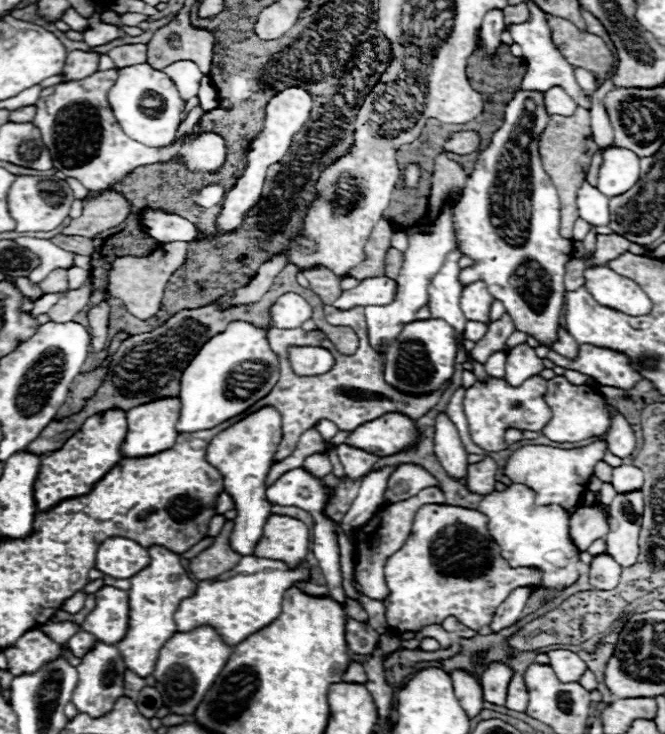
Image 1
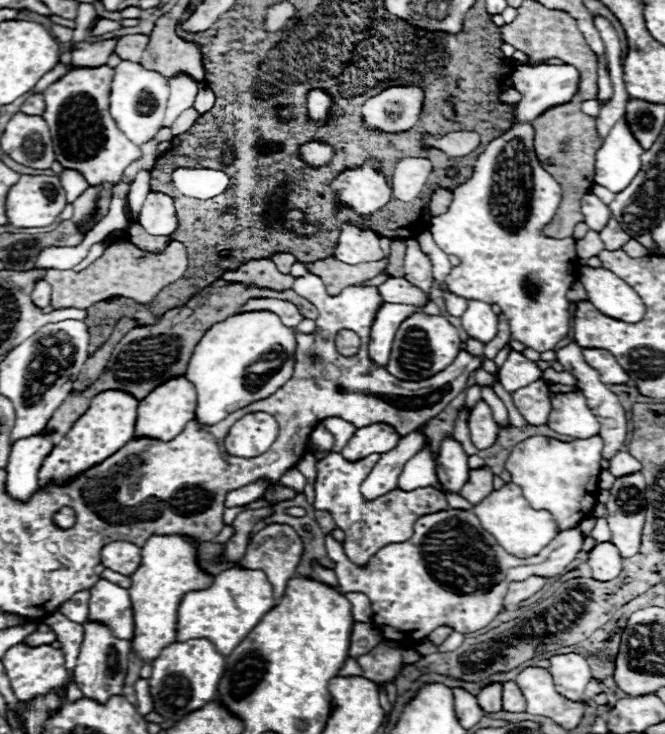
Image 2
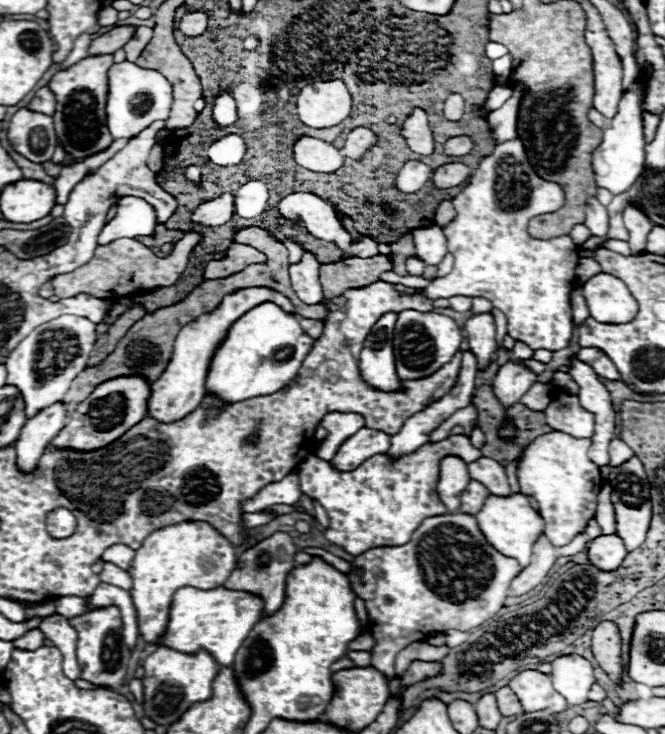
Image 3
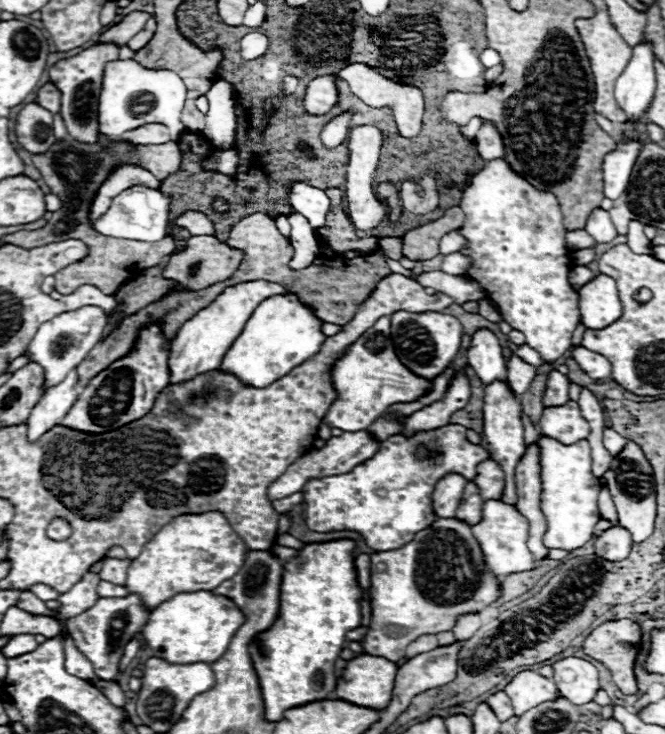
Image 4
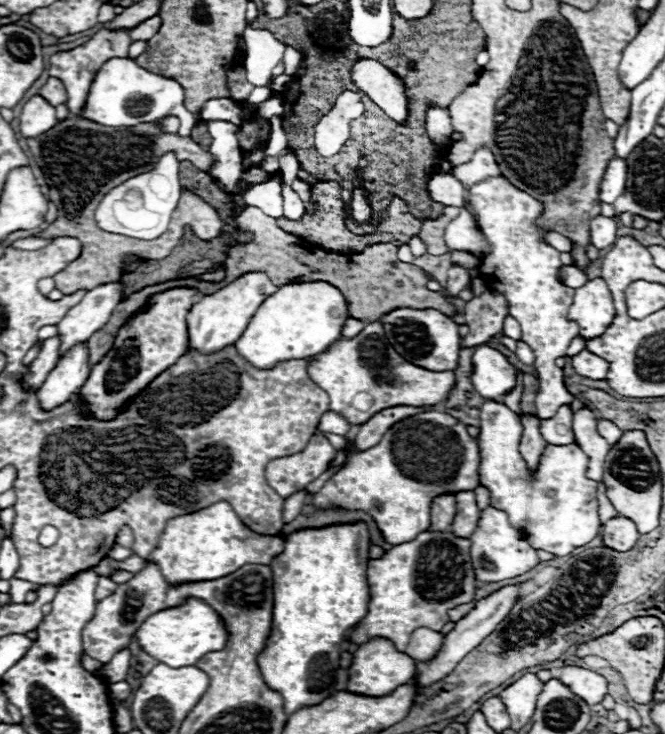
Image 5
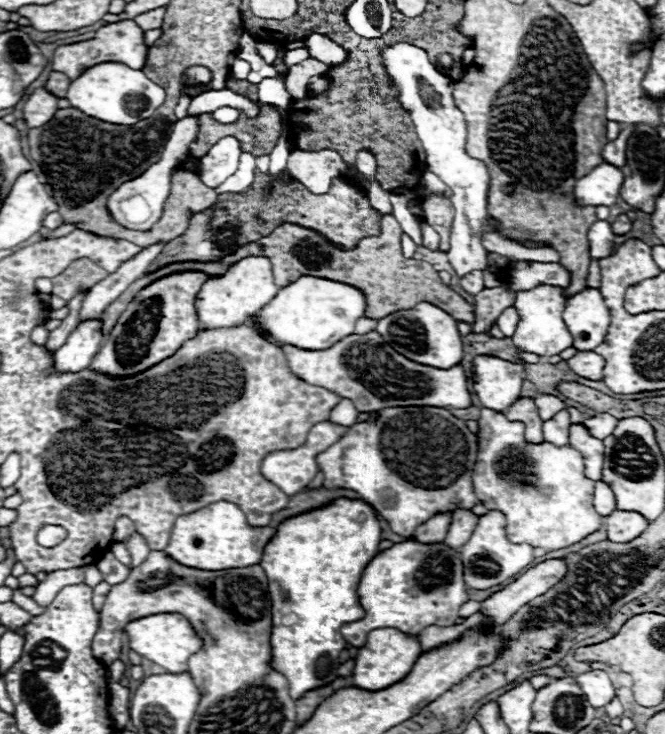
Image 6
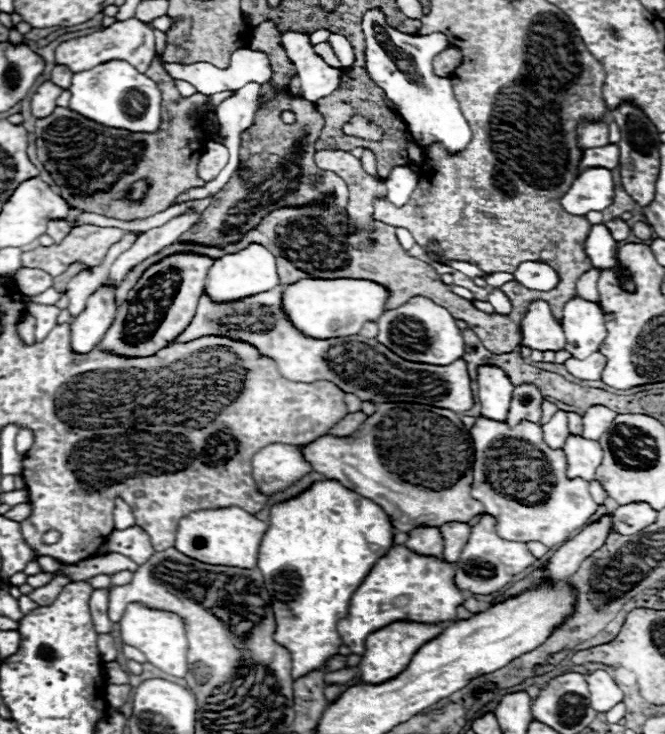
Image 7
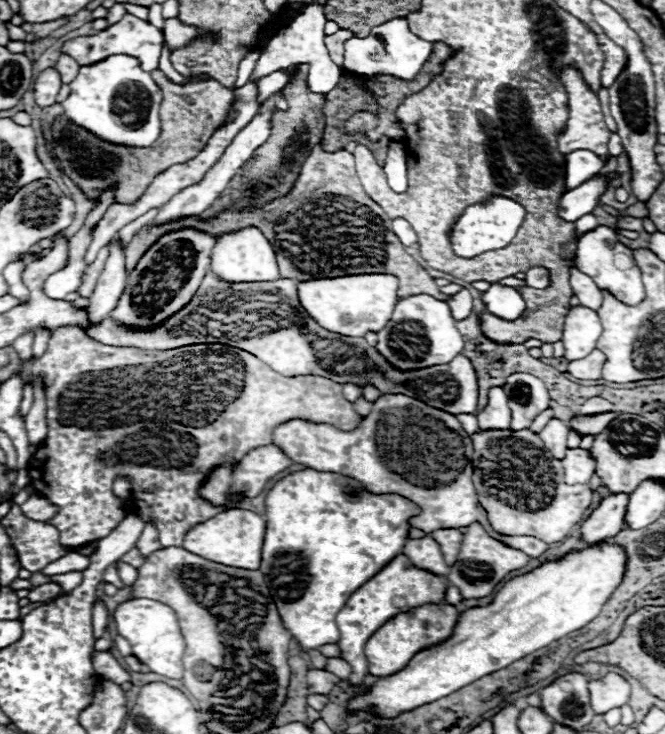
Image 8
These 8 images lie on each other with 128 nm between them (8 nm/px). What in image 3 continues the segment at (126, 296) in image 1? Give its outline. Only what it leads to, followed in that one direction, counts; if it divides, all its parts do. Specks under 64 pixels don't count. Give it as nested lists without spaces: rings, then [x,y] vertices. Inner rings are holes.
[[[184,234],[184,238],[174,244],[170,256],[158,258],[142,242],[134,238],[120,238],[106,246],[98,246],[94,258],[86,266],[80,266],[68,274],[58,274],[50,282],[58,298],[72,298],[76,294],[88,294],[94,298],[116,298],[134,292],[154,290],[166,284],[174,284],[182,276],[188,264],[188,256],[198,242],[200,242],[198,234]],[[132,284],[136,284],[136,288],[132,288]]]

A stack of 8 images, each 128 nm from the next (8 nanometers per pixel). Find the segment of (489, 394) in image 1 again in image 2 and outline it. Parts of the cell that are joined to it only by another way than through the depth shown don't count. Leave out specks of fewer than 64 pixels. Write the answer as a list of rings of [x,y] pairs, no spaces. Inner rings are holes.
[[[542,378],[512,392],[512,404],[520,410],[520,414],[524,414],[524,420],[530,426],[542,426],[548,424],[548,414],[552,410],[550,406],[550,390],[548,390],[548,382],[544,382]],[[484,400],[476,402],[476,406],[470,410],[468,424],[470,424],[472,442],[474,442],[474,446],[478,450],[486,450],[486,448],[496,444],[496,440],[498,440],[498,426],[496,426],[496,422],[492,418],[490,406]]]

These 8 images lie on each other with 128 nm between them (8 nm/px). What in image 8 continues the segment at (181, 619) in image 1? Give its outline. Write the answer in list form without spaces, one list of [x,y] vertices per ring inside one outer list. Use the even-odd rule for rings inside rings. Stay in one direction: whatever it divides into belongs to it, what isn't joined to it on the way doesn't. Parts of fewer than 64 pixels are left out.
[[[136,598],[136,600],[122,602],[112,616],[116,622],[118,634],[130,642],[134,656],[140,662],[144,662],[156,674],[176,678],[176,680],[182,678],[182,672],[184,672],[182,656],[184,656],[186,644],[178,626],[176,612],[170,606],[150,598]]]

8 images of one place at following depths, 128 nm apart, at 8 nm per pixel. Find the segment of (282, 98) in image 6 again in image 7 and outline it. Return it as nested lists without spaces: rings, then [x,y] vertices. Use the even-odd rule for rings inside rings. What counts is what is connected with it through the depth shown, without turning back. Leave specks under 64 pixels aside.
[[[240,48],[236,52],[232,52],[232,58],[230,58],[230,66],[226,70],[220,70],[208,62],[196,62],[196,64],[188,64],[188,66],[182,66],[182,64],[166,64],[166,70],[168,74],[174,78],[174,80],[186,80],[190,82],[200,94],[218,94],[218,92],[224,92],[224,90],[240,90],[244,84],[248,82],[258,82],[258,84],[268,84],[274,76],[272,72],[272,66],[268,62],[268,56],[264,56],[262,52],[254,52],[250,48]]]

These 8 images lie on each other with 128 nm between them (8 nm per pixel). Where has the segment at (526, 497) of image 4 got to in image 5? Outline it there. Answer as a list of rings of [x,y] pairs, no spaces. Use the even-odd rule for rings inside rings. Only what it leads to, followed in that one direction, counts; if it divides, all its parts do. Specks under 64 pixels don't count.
[[[526,414],[520,420],[524,426],[520,454],[522,454],[524,462],[528,464],[528,470],[536,470],[540,464],[540,456],[542,456],[544,448],[548,446],[548,442],[540,436],[540,418]]]

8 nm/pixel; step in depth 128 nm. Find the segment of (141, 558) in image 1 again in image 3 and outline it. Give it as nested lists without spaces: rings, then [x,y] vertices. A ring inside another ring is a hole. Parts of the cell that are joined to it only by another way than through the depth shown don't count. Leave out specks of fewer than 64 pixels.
[[[114,544],[114,546],[110,546],[110,548],[104,550],[102,560],[110,562],[110,564],[116,564],[122,570],[128,570],[130,564],[132,564],[132,560],[134,560],[134,554],[136,552],[132,548],[128,548],[126,544]]]

